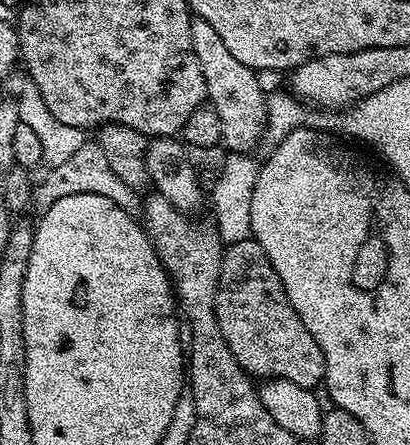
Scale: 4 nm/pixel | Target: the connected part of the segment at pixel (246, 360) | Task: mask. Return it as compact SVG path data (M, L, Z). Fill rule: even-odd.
M252 237L228 244L221 252L215 317L219 317L219 329L223 333L223 341L227 341L227 349L231 349L235 361L239 361L241 368L250 377L261 381L286 379L310 389L316 388L324 380L325 362L319 345L315 345L315 337L311 337L311 333L307 333L307 325L299 321L299 313L295 313L287 297L283 281L279 281L279 273L275 273L271 261L267 261L263 245L259 245Z

